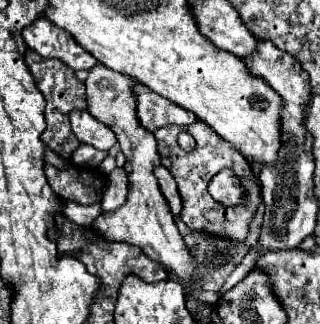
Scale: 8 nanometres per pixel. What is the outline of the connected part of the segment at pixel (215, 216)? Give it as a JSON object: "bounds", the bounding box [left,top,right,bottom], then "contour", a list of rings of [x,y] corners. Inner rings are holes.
{"bounds":[156,121,260,241],"contour":[[[196,121],[192,127],[162,127],[160,131],[156,131],[156,141],[158,141],[158,153],[162,157],[162,165],[172,173],[172,177],[176,179],[178,185],[178,193],[182,197],[182,213],[180,219],[192,227],[194,231],[206,231],[212,235],[220,235],[220,237],[228,237],[232,241],[244,241],[248,235],[248,225],[250,219],[254,217],[258,205],[260,205],[260,187],[258,187],[258,179],[252,173],[252,167],[248,165],[248,161],[230,147],[228,141],[224,141],[220,135],[216,135],[204,121]],[[182,131],[188,131],[194,139],[196,139],[196,147],[194,151],[186,153],[180,145],[178,145],[178,135]],[[224,167],[232,169],[244,183],[246,187],[246,201],[242,205],[236,207],[224,207],[218,205],[218,201],[214,201],[208,193],[208,183],[210,179],[222,171]]]}

